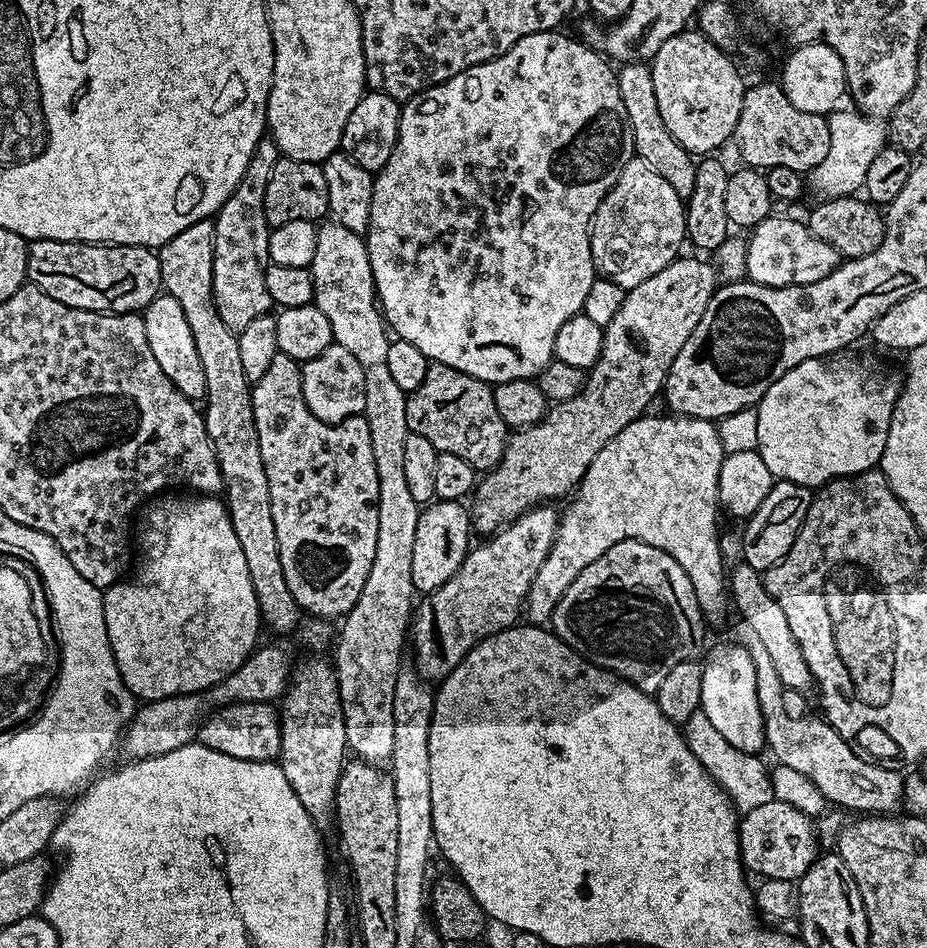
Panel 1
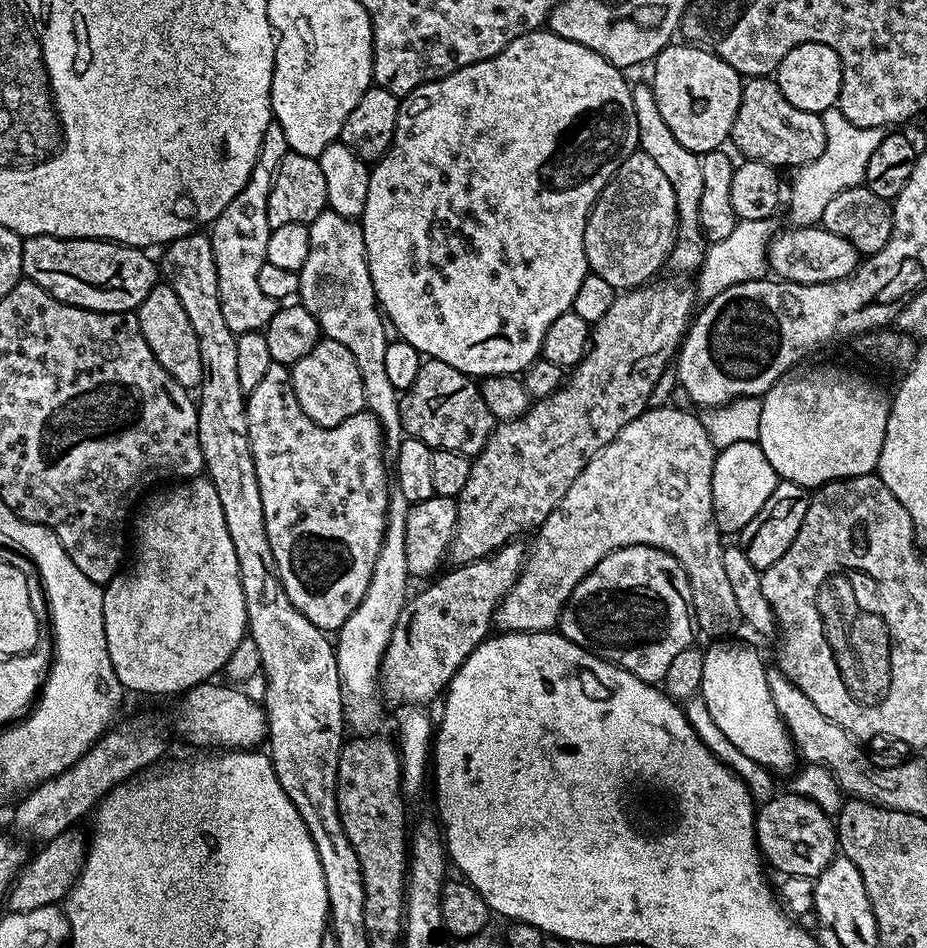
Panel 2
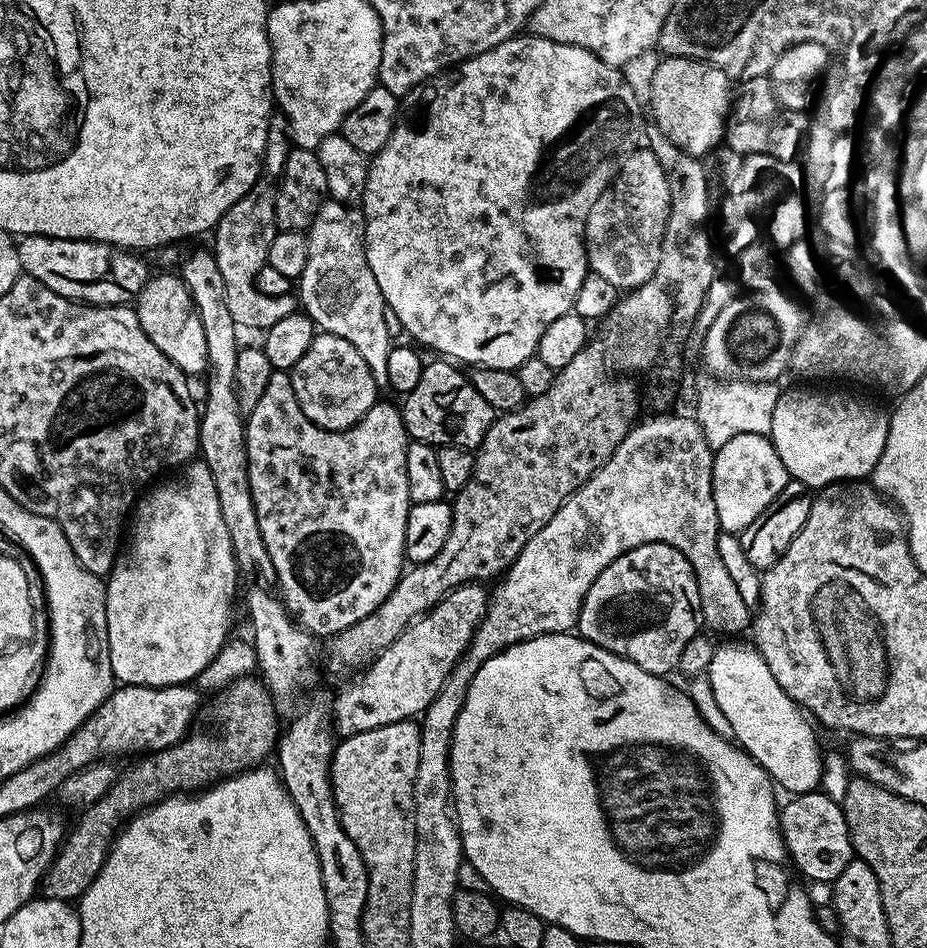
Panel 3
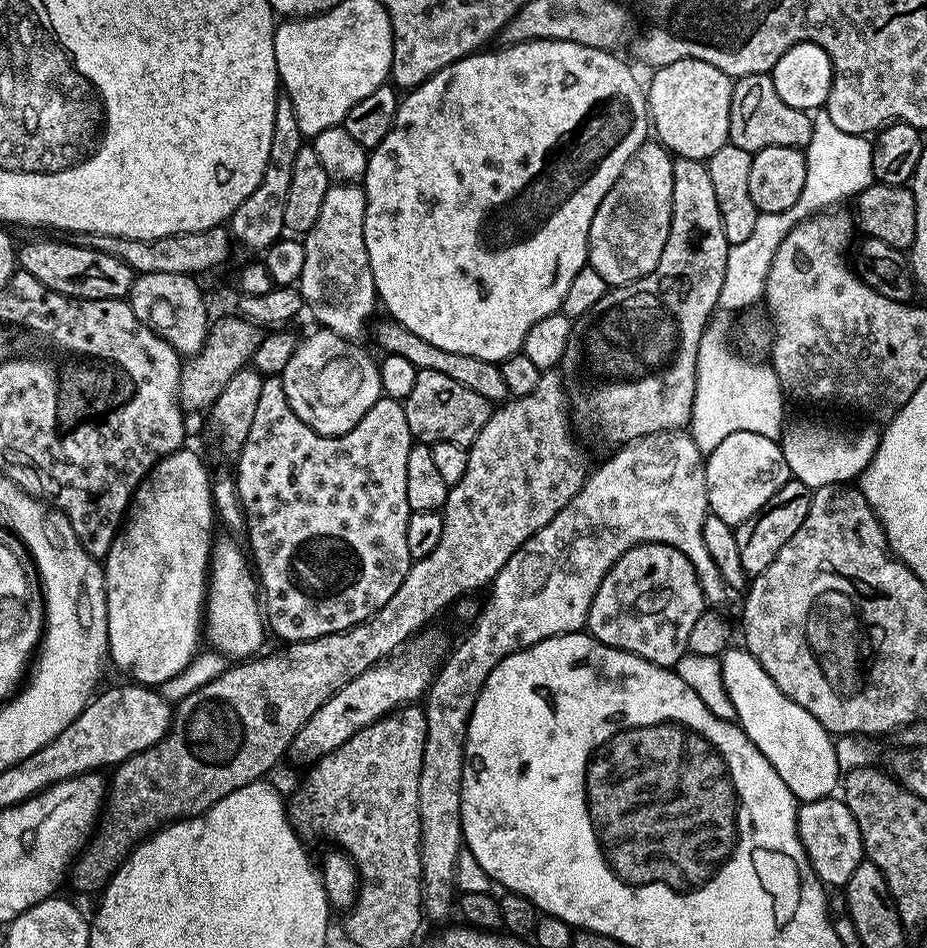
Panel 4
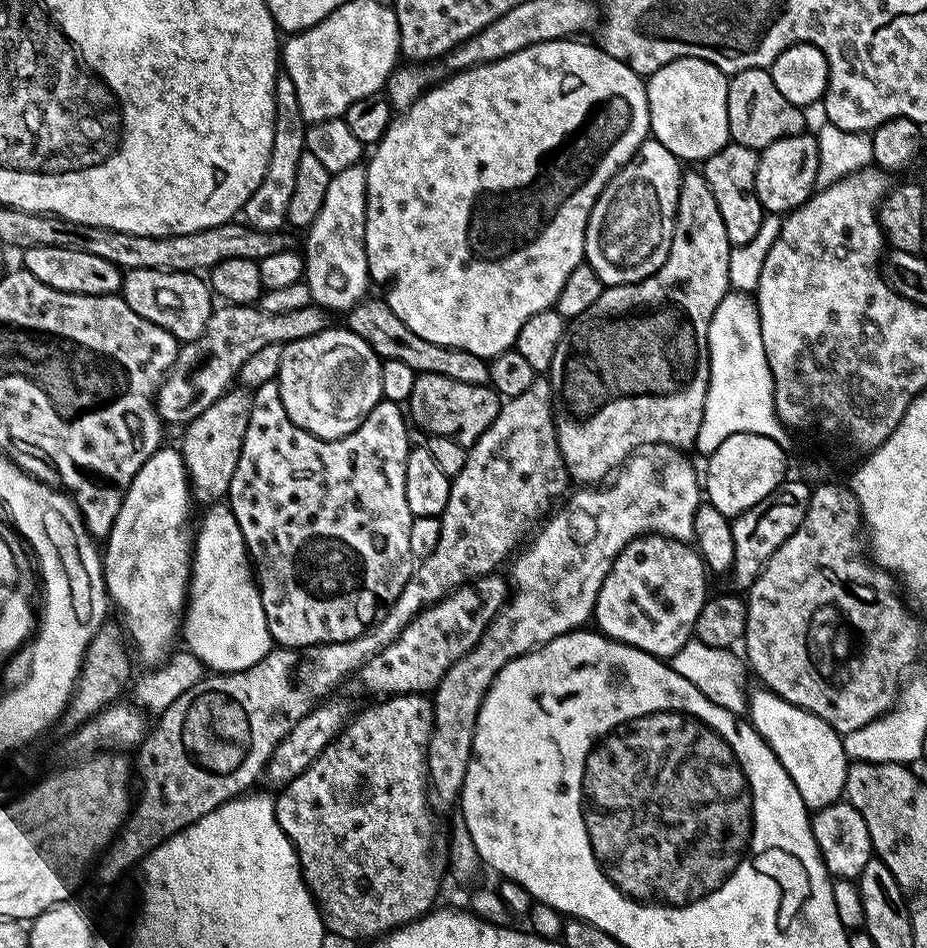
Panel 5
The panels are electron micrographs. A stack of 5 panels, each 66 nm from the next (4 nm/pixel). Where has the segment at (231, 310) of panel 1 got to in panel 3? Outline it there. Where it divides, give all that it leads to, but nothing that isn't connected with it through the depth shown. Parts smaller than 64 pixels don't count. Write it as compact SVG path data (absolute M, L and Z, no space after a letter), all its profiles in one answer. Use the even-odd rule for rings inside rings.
M273 115L268 126L268 137L264 147L264 163L262 175L256 185L247 192L226 214L216 223L214 237L216 248L214 255L218 262L218 271L222 274L222 286L226 286L226 310L230 310L230 318L234 318L237 329L260 328L267 330L291 312L297 311L298 300L295 295L271 296L262 294L254 283L254 263L252 264L252 248L240 236L264 236L271 238L276 235L276 191L278 181L284 175L286 158L291 154L294 145L285 117Z

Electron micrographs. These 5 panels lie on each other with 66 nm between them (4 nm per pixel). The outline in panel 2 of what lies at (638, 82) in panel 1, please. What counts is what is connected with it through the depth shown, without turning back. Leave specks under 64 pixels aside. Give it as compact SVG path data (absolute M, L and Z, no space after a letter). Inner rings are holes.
M651 83L631 85L632 97L634 98L634 114L638 118L638 148L639 151L650 154L650 158L654 158L654 163L658 165L658 170L662 170L662 174L666 174L666 178L670 182L670 186L674 189L674 202L676 203L676 241L672 247L672 255L670 257L670 268L672 264L673 273L688 274L684 272L695 273L701 267L704 260L706 249L706 239L704 228L700 225L699 203L702 199L702 166L700 165L701 157L695 152L686 150L686 146L682 146L682 142L678 142L678 138L674 138L674 134L670 134L670 126L666 126L666 122L662 118L662 114L658 110L658 98L654 98L654 90Z

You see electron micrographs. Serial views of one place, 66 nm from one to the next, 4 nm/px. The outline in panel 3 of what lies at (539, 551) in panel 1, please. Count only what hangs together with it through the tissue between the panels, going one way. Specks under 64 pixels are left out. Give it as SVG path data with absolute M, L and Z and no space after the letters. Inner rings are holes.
M483 583L459 584L433 608L413 620L409 628L398 634L398 638L363 669L364 677L357 684L342 689L336 701L331 701L335 735L343 738L362 734L362 730L390 726L390 722L410 720L424 713L472 641L476 627L488 609L489 595L489 589Z

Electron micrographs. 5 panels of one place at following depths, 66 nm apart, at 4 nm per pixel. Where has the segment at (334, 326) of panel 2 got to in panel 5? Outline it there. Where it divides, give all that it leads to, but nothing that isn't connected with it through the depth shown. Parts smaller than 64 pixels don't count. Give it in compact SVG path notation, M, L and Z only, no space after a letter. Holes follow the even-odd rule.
M363 163L350 170L333 172L330 186L318 218L307 228L308 245L302 248L304 258L303 283L308 284L307 295L317 308L350 310L369 295L370 277L366 258L366 174Z

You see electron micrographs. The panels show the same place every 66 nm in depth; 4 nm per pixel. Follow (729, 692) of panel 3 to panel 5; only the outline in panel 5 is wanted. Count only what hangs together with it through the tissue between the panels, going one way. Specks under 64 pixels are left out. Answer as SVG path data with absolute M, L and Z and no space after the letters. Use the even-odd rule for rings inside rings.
M767 690L751 693L750 699L746 704L746 716L753 728L758 730L758 734L774 750L778 762L790 774L790 782L798 786L798 794L802 794L802 802L809 810L819 810L837 803L844 796L844 787L846 786L846 774L850 763L847 754L844 752L844 742L841 733L835 732L822 718L786 702L781 696L775 696Z

